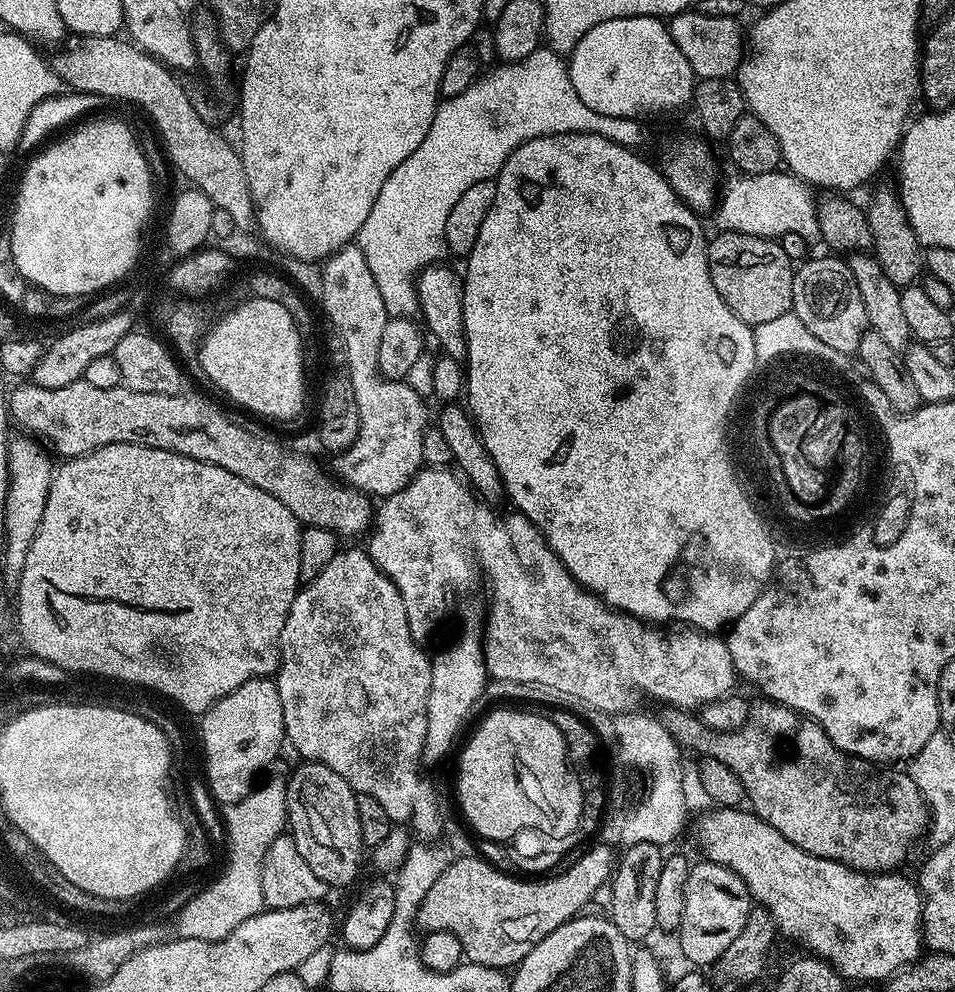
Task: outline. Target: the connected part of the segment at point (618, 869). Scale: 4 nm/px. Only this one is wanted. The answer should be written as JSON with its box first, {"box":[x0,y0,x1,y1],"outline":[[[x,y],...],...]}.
{"box":[607,842,665,942],"outline":[[[635,842],[627,845],[629,848],[624,853],[619,853],[614,864],[614,871],[608,892],[607,915],[614,926],[622,932],[629,942],[644,940],[651,932],[657,931],[656,911],[654,910],[654,890],[658,882],[658,874],[664,868],[665,857],[659,844],[638,844]]]}

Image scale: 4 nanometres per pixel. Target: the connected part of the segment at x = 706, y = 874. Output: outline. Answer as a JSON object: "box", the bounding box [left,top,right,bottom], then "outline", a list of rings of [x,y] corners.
{"box":[678,863,754,966],"outline":[[[693,863],[689,867],[684,887],[682,922],[678,929],[680,952],[692,966],[715,965],[722,954],[730,950],[730,942],[741,936],[742,926],[746,926],[754,907],[746,882],[742,882],[734,870],[721,864],[703,863]]]}

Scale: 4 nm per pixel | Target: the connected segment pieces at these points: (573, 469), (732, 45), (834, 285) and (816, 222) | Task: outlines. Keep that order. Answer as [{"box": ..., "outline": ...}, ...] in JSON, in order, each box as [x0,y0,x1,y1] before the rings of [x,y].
[{"box":[462,132,772,631],"outline":[[[570,132],[568,134],[554,134],[553,136],[536,136],[533,140],[527,140],[525,144],[519,144],[512,151],[510,158],[502,166],[502,170],[494,177],[496,189],[494,190],[494,206],[490,206],[490,214],[482,222],[482,230],[478,230],[478,238],[474,246],[468,251],[466,263],[462,268],[464,282],[464,333],[466,334],[466,375],[464,387],[468,396],[467,411],[470,413],[476,431],[479,432],[494,466],[498,470],[500,480],[504,484],[505,497],[516,507],[515,511],[524,516],[544,536],[550,550],[566,566],[566,570],[573,578],[599,596],[610,608],[617,612],[625,612],[627,616],[635,616],[637,620],[643,620],[652,624],[666,621],[668,616],[680,616],[680,620],[695,622],[699,631],[705,628],[716,628],[716,624],[724,624],[724,620],[732,620],[739,612],[748,608],[748,600],[752,600],[752,592],[756,592],[756,576],[764,576],[768,572],[772,561],[772,547],[768,544],[768,536],[756,524],[756,516],[748,504],[744,504],[744,496],[740,496],[740,488],[736,488],[736,480],[732,480],[732,472],[728,472],[728,460],[724,460],[724,412],[728,412],[732,392],[738,391],[738,382],[742,382],[743,376],[748,376],[748,367],[758,359],[756,336],[753,329],[726,302],[722,302],[722,294],[718,294],[714,282],[710,278],[710,266],[708,265],[708,242],[709,237],[704,236],[704,228],[700,225],[701,217],[686,207],[678,198],[678,194],[668,185],[668,179],[663,171],[656,168],[648,160],[640,157],[639,151],[622,146],[618,142],[610,142],[610,138],[602,138],[598,134],[586,134],[585,132]]]},{"box":[667,10,746,80],"outline":[[[695,10],[679,12],[667,21],[674,46],[682,50],[686,62],[700,80],[722,80],[731,77],[746,55],[746,36],[740,33],[741,21],[734,16],[711,16]]]},{"box":[792,255,869,354],"outline":[[[827,255],[808,260],[795,269],[792,312],[818,342],[826,342],[833,350],[852,354],[859,349],[865,332],[869,331],[866,305],[862,303],[858,282],[854,282],[854,274],[850,274],[847,263],[839,255]]]},{"box":[714,170,820,241],"outline":[[[787,170],[756,175],[736,174],[719,193],[714,209],[717,229],[769,238],[801,236],[804,240],[815,241],[820,235],[820,213],[817,197],[812,197],[812,192],[813,189],[800,177]]]}]

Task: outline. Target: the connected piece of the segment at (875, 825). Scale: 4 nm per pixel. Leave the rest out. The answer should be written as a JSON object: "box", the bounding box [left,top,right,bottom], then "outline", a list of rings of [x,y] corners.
{"box":[667,698,929,872],"outline":[[[760,698],[757,704],[751,705],[748,721],[737,732],[711,731],[699,718],[684,710],[672,710],[667,714],[668,729],[680,743],[681,749],[693,748],[696,752],[704,752],[700,754],[707,754],[711,759],[730,766],[730,770],[742,778],[751,811],[774,826],[782,838],[806,850],[806,854],[845,864],[859,872],[891,872],[899,869],[912,843],[923,832],[925,835],[929,827],[928,807],[907,771],[891,772],[891,767],[870,766],[869,761],[848,755],[834,746],[822,726],[784,704]]]}

